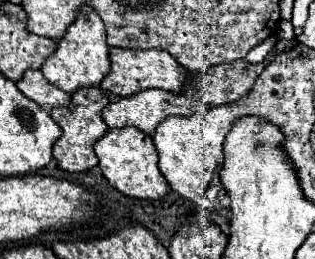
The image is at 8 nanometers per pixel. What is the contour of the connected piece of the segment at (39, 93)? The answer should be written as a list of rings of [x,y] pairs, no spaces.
[[[28,70],[24,74],[24,78],[20,82],[16,82],[16,86],[26,98],[38,102],[38,106],[42,106],[42,108],[70,106],[70,102],[72,102],[72,96],[58,90],[56,86],[50,86],[40,70]]]

